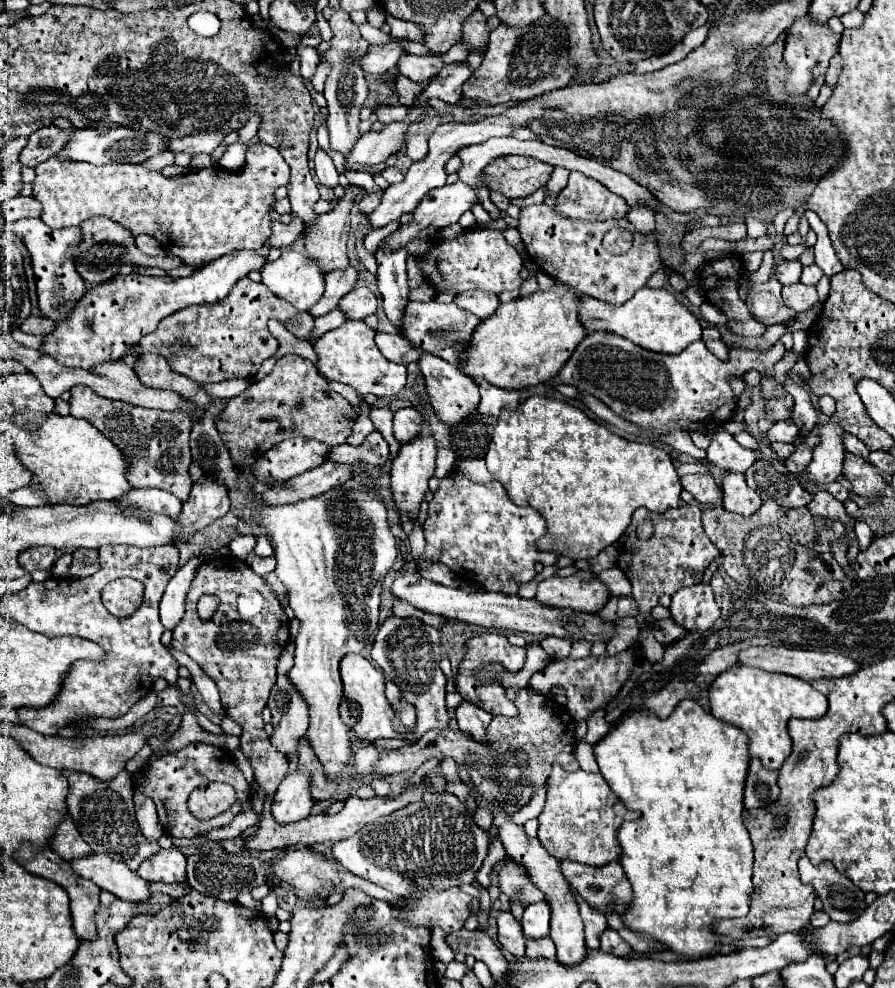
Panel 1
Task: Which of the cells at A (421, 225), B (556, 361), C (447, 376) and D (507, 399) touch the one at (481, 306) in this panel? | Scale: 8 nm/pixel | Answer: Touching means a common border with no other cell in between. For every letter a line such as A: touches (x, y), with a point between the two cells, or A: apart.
A: apart
B: touches (492, 314)
C: apart
D: apart

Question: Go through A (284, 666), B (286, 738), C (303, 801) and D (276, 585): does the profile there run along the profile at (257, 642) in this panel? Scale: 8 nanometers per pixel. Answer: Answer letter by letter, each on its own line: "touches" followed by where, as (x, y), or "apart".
A: touches (277, 662)
B: touches (276, 748)
C: touches (279, 784)
D: touches (272, 592)

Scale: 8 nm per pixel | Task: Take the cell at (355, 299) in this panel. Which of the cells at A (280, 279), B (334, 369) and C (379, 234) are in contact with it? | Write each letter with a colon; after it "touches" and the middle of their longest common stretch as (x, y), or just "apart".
A: apart
B: touches (355, 320)
C: apart

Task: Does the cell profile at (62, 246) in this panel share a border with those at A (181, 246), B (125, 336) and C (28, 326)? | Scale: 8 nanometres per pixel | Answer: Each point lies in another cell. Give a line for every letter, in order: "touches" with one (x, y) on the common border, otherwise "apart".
A: touches (56, 227)
B: touches (74, 308)
C: touches (47, 317)

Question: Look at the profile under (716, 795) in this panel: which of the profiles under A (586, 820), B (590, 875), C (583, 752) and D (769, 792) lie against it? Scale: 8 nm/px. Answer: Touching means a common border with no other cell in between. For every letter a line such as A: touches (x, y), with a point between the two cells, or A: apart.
A: touches (625, 806)
B: touches (631, 886)
C: touches (595, 758)
D: touches (744, 783)

